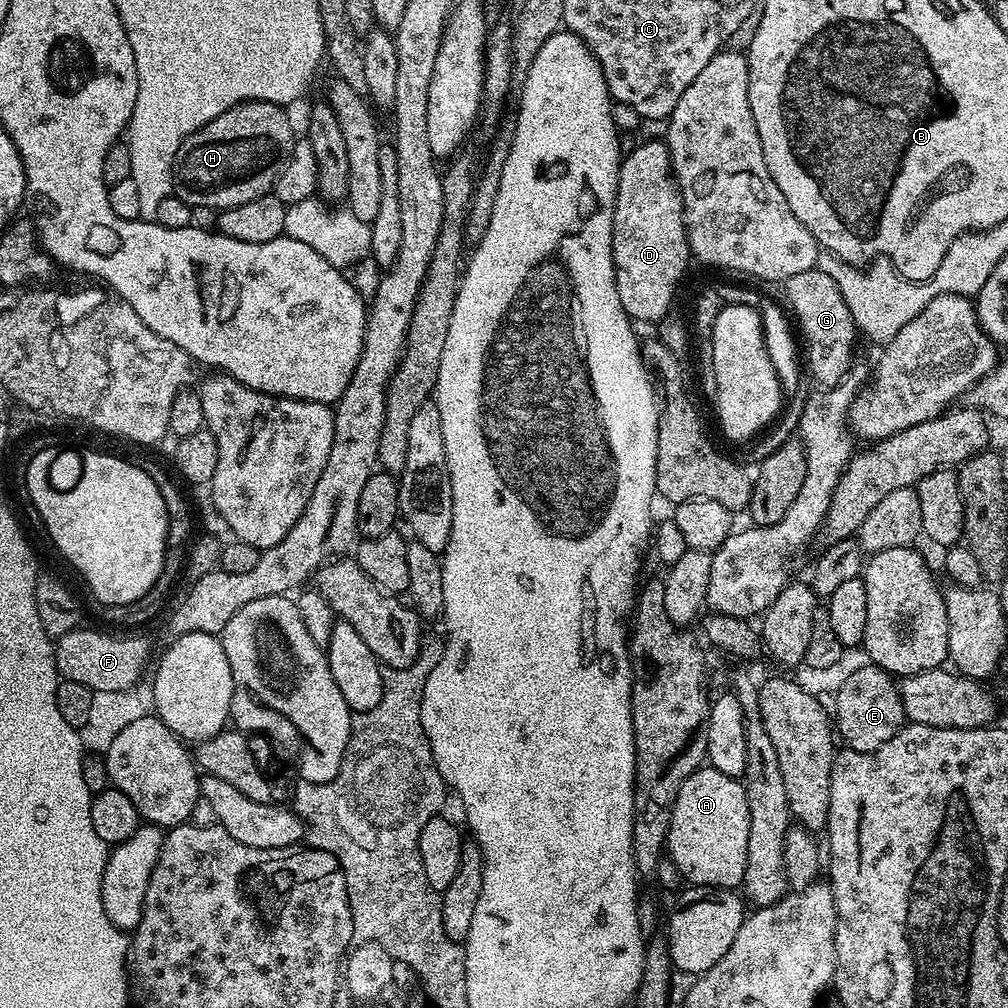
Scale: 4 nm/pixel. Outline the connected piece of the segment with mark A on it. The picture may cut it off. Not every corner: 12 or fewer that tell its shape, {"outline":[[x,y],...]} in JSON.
{"outline":[[711,766],[678,790],[666,841],[681,877],[739,889],[750,810]]}

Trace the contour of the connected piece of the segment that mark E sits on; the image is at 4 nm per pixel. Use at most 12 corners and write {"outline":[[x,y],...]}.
{"outline":[[864,662],[836,692],[834,728],[874,753],[905,724],[892,673]]}

